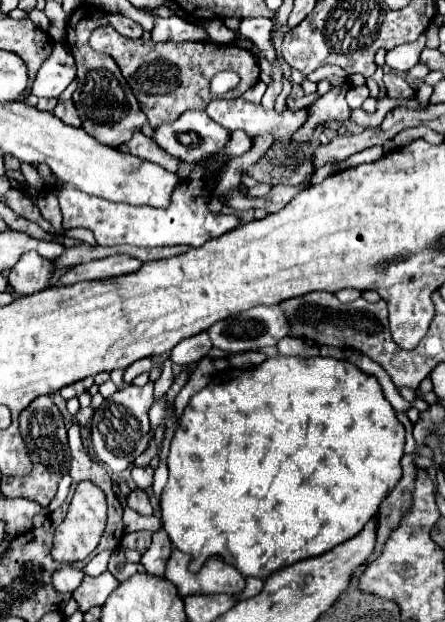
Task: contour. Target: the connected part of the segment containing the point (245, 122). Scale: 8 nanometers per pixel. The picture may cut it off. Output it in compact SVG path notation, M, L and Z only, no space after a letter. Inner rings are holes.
M235 97L235 99L213 99L207 105L207 113L209 113L209 117L213 121L217 121L219 125L223 125L229 133L233 133L237 129L243 129L249 135L251 141L255 141L261 135L271 135L273 137L273 147L275 149L281 149L281 147L285 147L291 141L293 133L305 123L305 119L309 115L309 109L307 107L305 109L299 109L299 111L285 109L285 111L277 113L275 109L267 111L261 105L255 105L255 103L251 103L251 101L243 99L243 97Z

